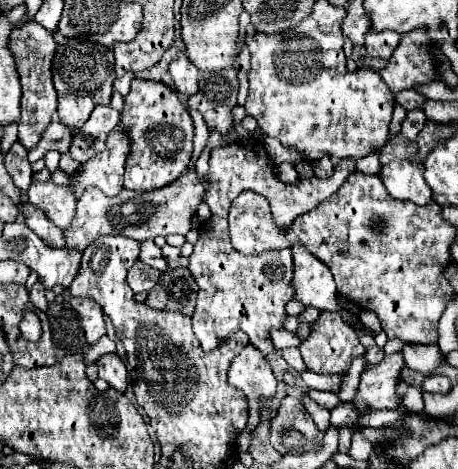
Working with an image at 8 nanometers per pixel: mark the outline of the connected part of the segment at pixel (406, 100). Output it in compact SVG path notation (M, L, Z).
M404 89L397 94L393 94L393 98L396 103L404 105L408 111L422 109L422 103L426 101L426 97L422 97L414 89Z

